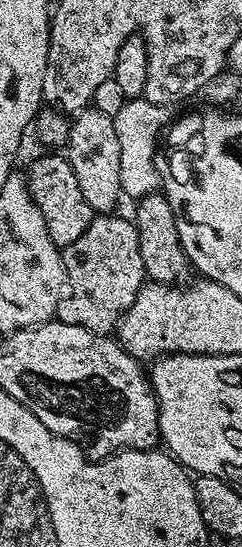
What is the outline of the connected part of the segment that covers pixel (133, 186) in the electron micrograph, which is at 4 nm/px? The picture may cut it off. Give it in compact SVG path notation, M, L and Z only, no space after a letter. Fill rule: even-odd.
M129 99L112 117L116 128L116 138L120 147L120 186L123 195L128 199L139 200L155 193L161 185L161 171L154 164L156 142L160 140L165 128L173 121L173 107L152 104L146 99Z

